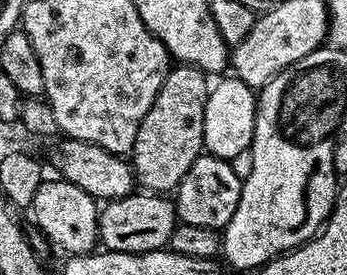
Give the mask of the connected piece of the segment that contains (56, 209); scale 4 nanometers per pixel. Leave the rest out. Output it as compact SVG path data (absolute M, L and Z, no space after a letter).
M61 177L47 178L36 189L36 197L30 203L29 214L34 214L34 223L39 232L46 236L47 244L66 251L67 256L84 255L93 252L99 246L98 213L99 204L80 185L72 185Z

